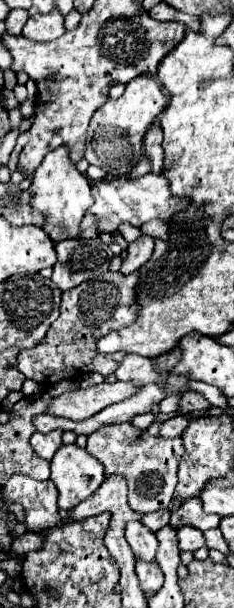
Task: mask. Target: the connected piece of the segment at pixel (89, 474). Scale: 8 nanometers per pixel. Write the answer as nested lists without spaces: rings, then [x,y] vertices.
[[[61,445],[51,459],[51,481],[59,491],[59,509],[73,509],[103,483],[103,465],[77,445]]]

